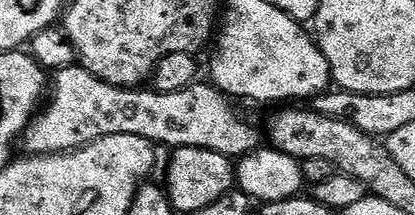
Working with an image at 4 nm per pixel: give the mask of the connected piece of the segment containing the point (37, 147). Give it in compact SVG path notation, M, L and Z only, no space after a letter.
M79 64L61 69L55 74L56 82L51 82L50 96L39 110L32 124L24 130L22 149L28 155L51 155L53 153L71 153L74 149L105 139L139 139L153 146L168 145L169 150L195 149L210 150L229 159L239 159L255 152L261 144L257 129L242 119L223 93L215 86L197 81L186 91L158 93L148 87L120 89L117 85L98 79Z

